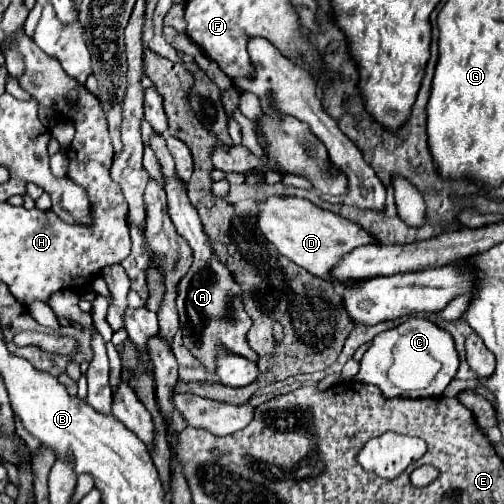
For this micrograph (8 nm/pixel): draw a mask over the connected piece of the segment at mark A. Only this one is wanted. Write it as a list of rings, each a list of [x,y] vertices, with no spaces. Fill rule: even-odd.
[[[151,134],[151,148],[161,164],[161,174],[165,180],[165,192],[167,192],[167,204],[169,204],[169,218],[171,218],[173,226],[177,228],[177,234],[183,236],[193,250],[193,264],[191,264],[189,272],[181,278],[179,296],[177,296],[183,344],[205,366],[207,372],[217,372],[217,366],[215,366],[217,348],[225,348],[237,356],[257,362],[259,360],[257,354],[247,344],[247,332],[251,328],[251,318],[243,310],[241,290],[237,288],[233,276],[229,276],[229,270],[225,268],[225,264],[221,264],[221,260],[217,260],[217,256],[213,256],[213,248],[209,248],[209,240],[201,228],[199,214],[191,206],[191,202],[187,198],[187,190],[177,178],[175,162],[165,146],[165,138]]]

